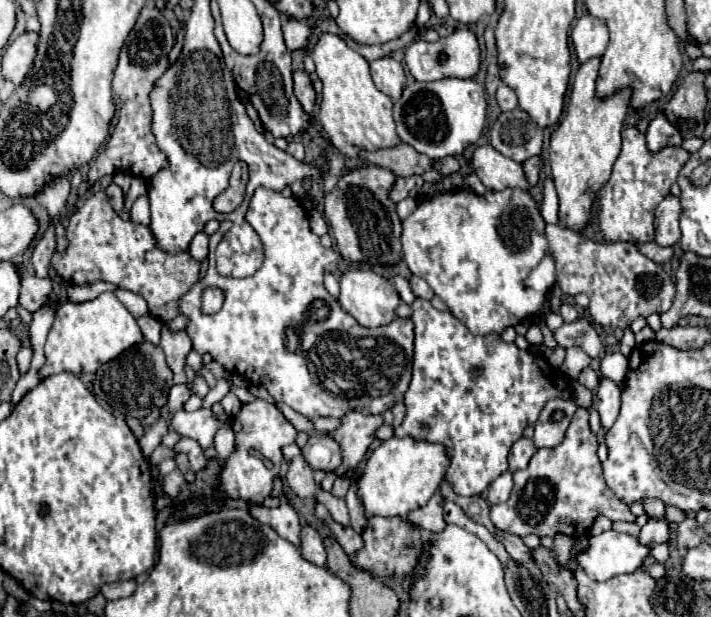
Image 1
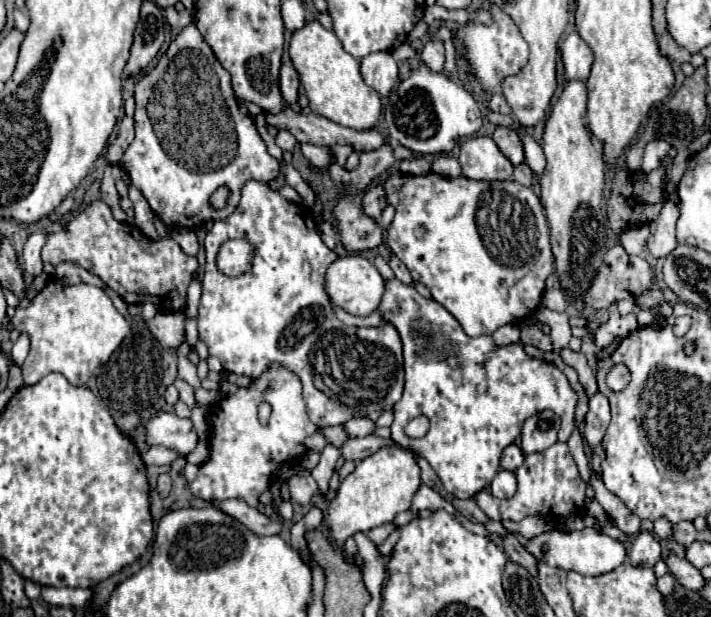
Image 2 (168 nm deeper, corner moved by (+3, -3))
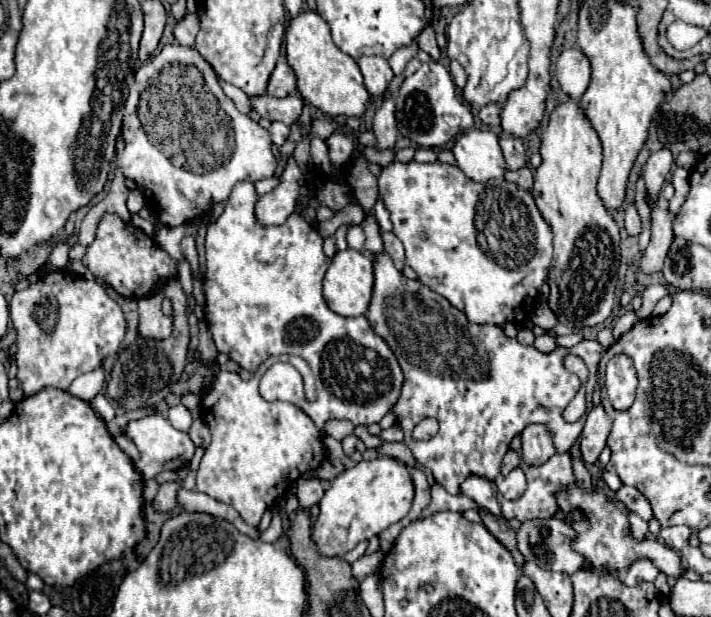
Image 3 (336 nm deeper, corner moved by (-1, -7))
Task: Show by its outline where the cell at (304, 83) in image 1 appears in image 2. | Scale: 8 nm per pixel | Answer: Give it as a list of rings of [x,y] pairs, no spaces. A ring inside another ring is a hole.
[[[284,47],[282,56],[282,65],[280,69],[280,89],[282,89],[282,97],[288,105],[294,105],[298,101],[298,89],[300,89],[300,77],[292,65],[289,50]]]

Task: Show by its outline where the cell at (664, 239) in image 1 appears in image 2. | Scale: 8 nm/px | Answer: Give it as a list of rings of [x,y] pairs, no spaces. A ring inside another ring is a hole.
[[[666,201],[666,205],[664,205],[662,211],[660,211],[660,215],[650,223],[648,251],[650,251],[656,259],[670,255],[670,253],[678,247],[676,233],[674,233],[678,215],[680,215],[678,203]]]

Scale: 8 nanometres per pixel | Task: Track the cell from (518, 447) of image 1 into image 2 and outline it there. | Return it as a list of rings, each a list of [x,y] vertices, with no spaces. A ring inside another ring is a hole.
[[[508,445],[502,453],[502,459],[500,459],[500,467],[506,469],[506,471],[516,471],[520,465],[524,463],[524,453],[518,445]]]

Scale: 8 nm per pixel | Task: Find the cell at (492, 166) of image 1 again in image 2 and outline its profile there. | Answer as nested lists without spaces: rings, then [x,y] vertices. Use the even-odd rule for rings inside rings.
[[[490,137],[466,139],[460,145],[462,173],[476,181],[506,181],[512,179],[514,165],[502,155]]]

